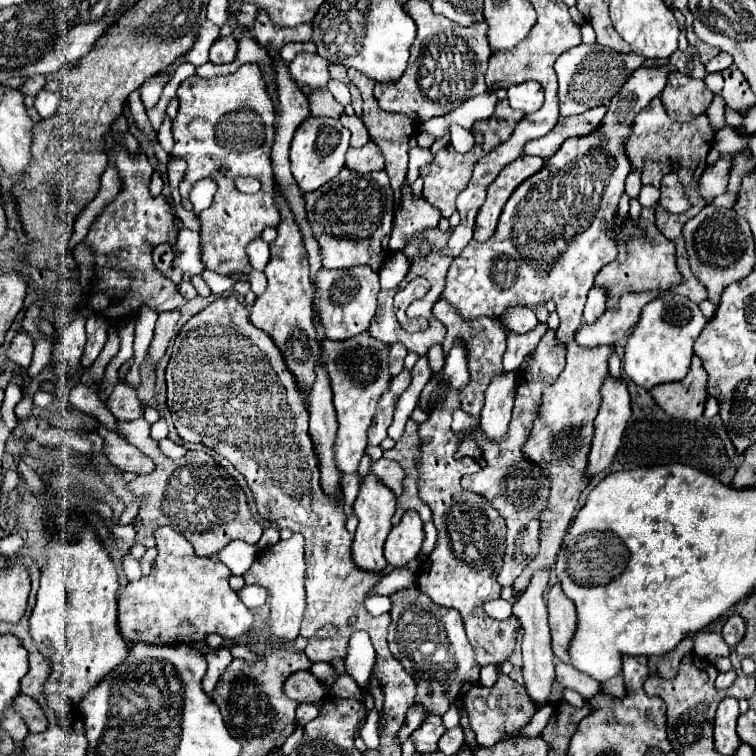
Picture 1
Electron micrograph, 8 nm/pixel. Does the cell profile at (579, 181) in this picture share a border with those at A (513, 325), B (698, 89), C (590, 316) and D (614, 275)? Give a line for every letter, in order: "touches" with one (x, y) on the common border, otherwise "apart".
A: touches (515, 305)
B: touches (665, 84)
C: touches (584, 304)
D: touches (610, 228)

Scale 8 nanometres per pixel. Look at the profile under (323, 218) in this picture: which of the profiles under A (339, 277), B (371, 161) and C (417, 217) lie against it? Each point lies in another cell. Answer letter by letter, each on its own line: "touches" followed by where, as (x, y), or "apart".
A: touches (350, 267)
B: touches (362, 173)
C: touches (390, 231)

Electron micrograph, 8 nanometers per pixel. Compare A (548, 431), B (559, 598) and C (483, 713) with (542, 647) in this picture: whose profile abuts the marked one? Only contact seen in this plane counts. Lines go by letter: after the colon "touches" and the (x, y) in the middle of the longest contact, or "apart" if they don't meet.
A: touches (529, 581)
B: touches (548, 623)
C: touches (529, 696)

